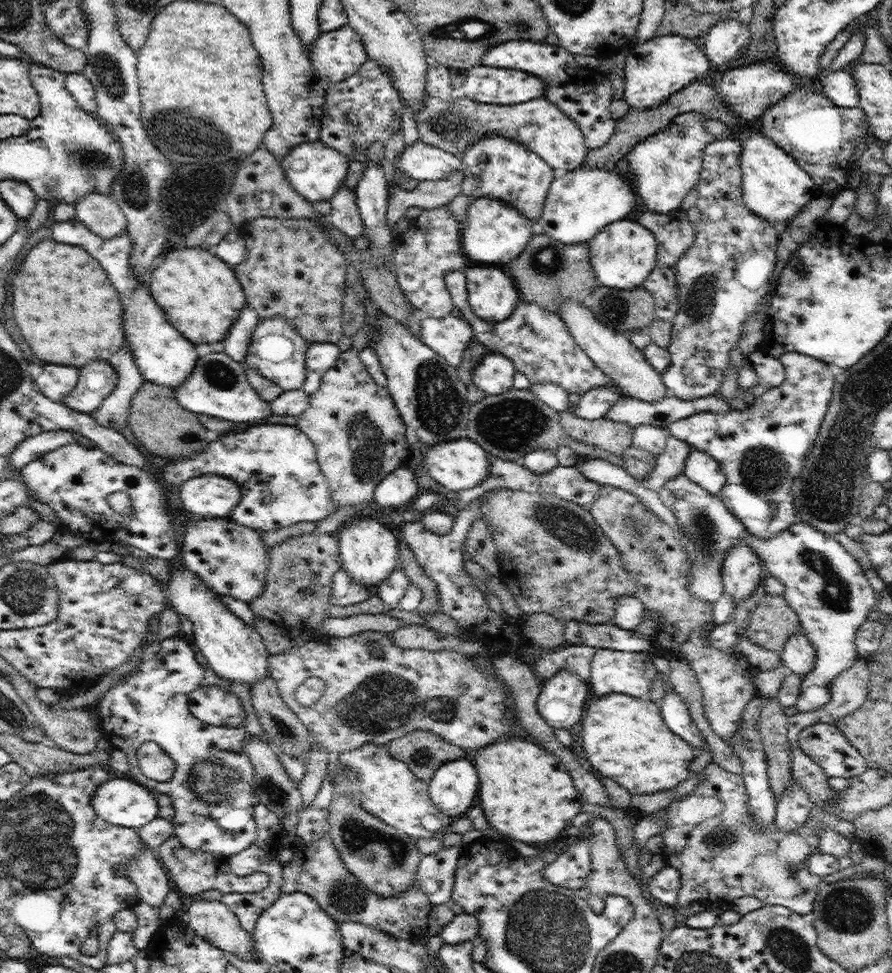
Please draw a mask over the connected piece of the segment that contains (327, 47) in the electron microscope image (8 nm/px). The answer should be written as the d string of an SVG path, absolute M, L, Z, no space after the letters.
M349 24L330 32L320 33L318 40L312 43L309 54L312 68L318 80L321 78L322 81L326 80L330 84L343 82L344 79L351 77L368 58L360 35Z

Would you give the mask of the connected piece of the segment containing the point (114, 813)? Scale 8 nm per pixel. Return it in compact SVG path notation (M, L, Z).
M114 778L92 795L95 814L113 825L140 829L158 817L157 798L137 782Z

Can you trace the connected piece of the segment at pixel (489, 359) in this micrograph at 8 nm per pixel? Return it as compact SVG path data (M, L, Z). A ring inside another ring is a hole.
M489 353L474 369L473 383L489 395L502 394L513 387L514 364L499 353Z

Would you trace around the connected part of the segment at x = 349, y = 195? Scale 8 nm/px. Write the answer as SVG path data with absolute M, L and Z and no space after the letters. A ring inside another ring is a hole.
M342 183L329 201L332 207L332 212L328 215L329 221L350 238L362 235L365 226L357 207L355 191Z

